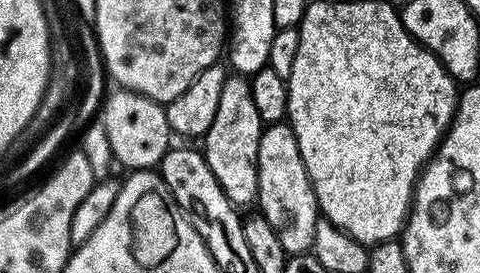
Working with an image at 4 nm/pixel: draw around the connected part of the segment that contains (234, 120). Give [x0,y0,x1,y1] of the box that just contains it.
[203,72,263,208]

